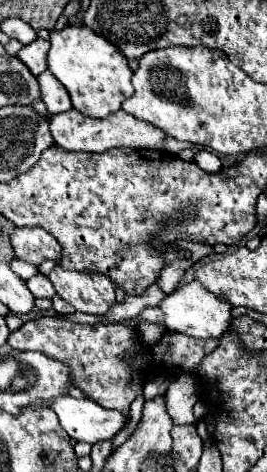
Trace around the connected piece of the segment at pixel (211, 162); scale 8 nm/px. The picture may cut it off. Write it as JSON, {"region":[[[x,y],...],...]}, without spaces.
{"region":[[[199,151],[199,153],[193,157],[193,161],[195,161],[203,171],[207,171],[207,173],[219,173],[219,171],[223,169],[221,159],[219,159],[215,153],[211,153],[211,151]]]}

